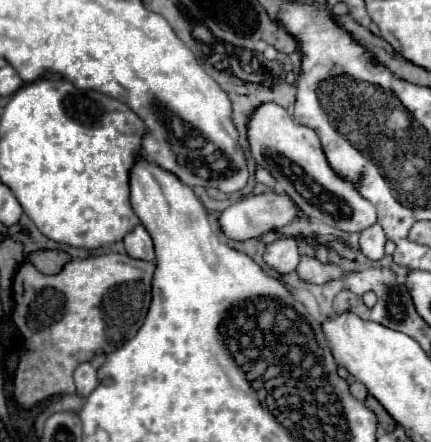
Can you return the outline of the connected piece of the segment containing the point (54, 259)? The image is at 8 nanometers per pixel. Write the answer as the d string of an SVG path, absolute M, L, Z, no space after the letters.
M51 249L51 251L35 251L31 255L31 263L45 275L55 275L61 273L61 269L71 261L71 255L61 251L61 249Z

